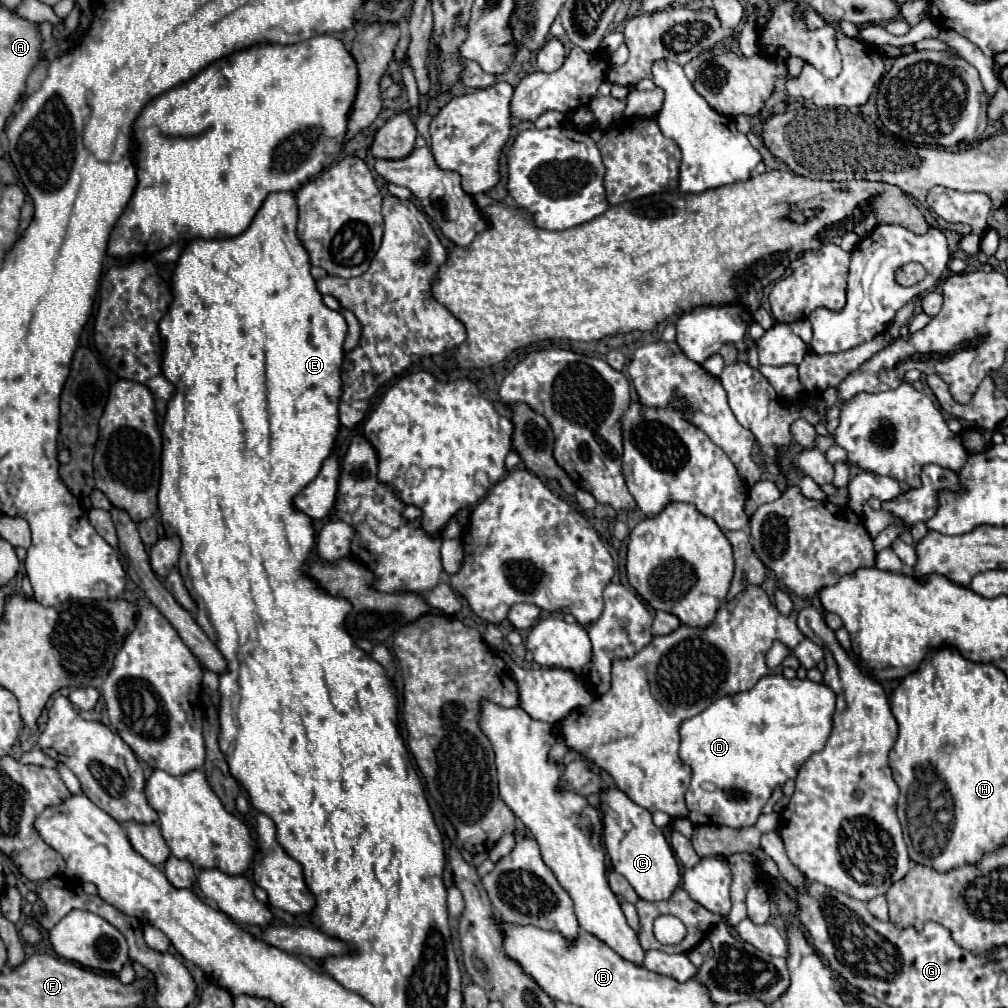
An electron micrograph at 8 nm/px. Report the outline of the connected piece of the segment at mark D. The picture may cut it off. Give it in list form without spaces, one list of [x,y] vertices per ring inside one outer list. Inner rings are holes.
[[[767,675],[759,683],[733,697],[717,699],[697,717],[683,721],[681,725],[681,759],[691,765],[693,779],[687,791],[689,821],[693,825],[727,825],[733,829],[751,827],[759,819],[759,813],[777,785],[785,785],[787,779],[795,779],[799,767],[817,751],[821,751],[833,729],[835,693],[809,679],[785,679],[783,675]]]

